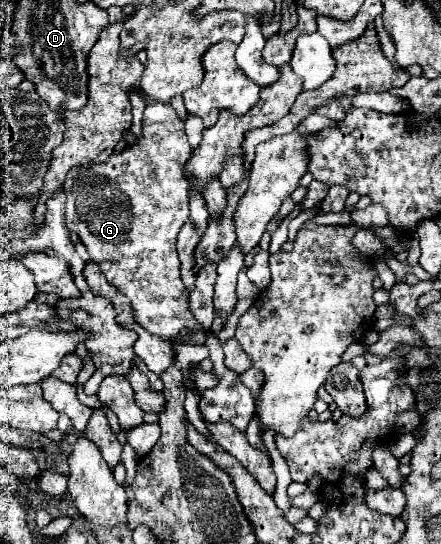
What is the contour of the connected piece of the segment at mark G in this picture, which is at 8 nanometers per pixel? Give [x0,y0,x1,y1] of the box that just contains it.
[63,104,203,344]

